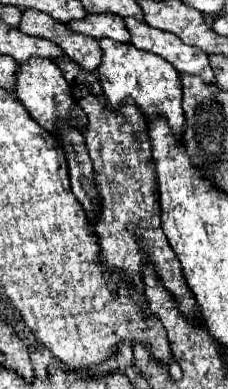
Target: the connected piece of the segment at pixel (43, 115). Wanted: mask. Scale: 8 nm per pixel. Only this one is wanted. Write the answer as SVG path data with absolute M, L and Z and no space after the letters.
M28 59L28 63L18 65L16 69L16 97L28 109L28 113L50 133L56 133L56 121L72 123L72 117L78 117L78 125L86 123L82 109L70 95L70 85L66 83L58 65L50 59Z

